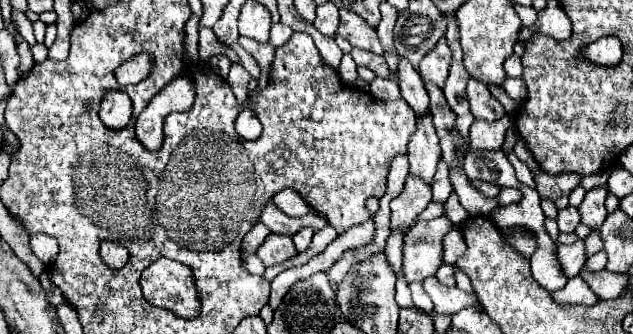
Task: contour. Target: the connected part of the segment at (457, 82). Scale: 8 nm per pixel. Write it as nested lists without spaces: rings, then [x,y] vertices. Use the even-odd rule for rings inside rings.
[[[448,17],[446,39],[448,39],[448,45],[452,47],[454,59],[452,59],[448,79],[446,79],[446,85],[444,85],[442,91],[444,91],[448,105],[458,115],[456,117],[456,131],[460,135],[464,135],[464,139],[468,139],[468,129],[474,123],[474,115],[470,113],[468,97],[466,97],[466,83],[468,83],[470,77],[463,65],[463,51],[460,43],[458,43],[458,27],[456,27],[454,17]]]

